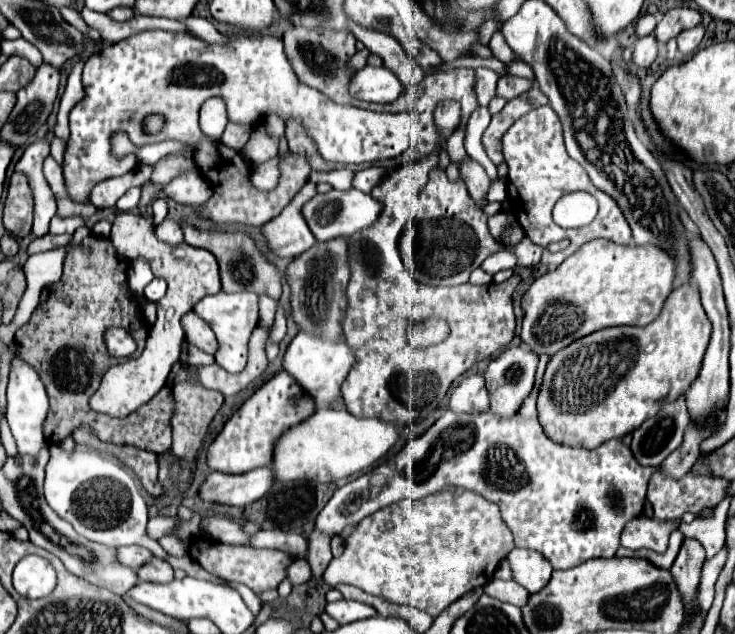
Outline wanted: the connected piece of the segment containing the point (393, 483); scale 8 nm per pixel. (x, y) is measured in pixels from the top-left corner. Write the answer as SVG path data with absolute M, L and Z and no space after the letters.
M533 386L519 412L511 418L501 418L491 410L481 414L457 414L447 408L445 414L425 434L409 440L401 452L375 466L371 472L365 472L337 488L331 500L319 512L315 528L321 532L339 534L347 524L357 524L365 516L397 500L425 498L445 486L457 486L471 490L489 502L495 502L501 508L503 520L513 532L515 546L541 552L555 570L575 568L591 558L613 558L621 546L621 532L625 524L643 512L649 476L657 468L645 468L637 464L629 446L625 446L621 440L609 440L595 450L569 448L551 442L543 434L543 428L537 420L535 400L537 386Z

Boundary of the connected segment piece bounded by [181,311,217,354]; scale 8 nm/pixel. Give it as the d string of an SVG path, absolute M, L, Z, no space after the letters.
M190 311L181 319L181 326L185 330L185 336L191 344L195 344L197 348L205 350L207 354L215 354L217 352L217 340L213 330L199 318L195 312Z

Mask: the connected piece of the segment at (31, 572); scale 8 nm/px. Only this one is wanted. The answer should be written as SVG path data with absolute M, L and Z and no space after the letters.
M25 556L13 572L13 586L25 598L47 596L55 588L55 582L53 566L39 556Z

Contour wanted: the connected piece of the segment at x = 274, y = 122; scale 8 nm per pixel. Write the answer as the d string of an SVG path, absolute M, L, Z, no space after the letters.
M269 114L269 116L265 116L265 126L267 126L267 130L269 130L269 134L271 134L271 136L281 138L281 136L285 134L283 120L281 120L277 114Z

